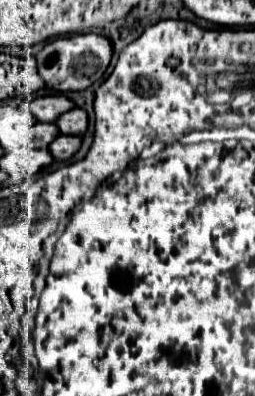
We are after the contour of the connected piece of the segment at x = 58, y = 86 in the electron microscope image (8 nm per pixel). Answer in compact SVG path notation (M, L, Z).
M73 34L67 38L59 38L51 44L47 44L37 56L37 68L39 74L45 80L47 88L59 90L59 92L73 92L73 90L87 90L93 84L97 84L113 56L113 46L105 36L99 34Z

